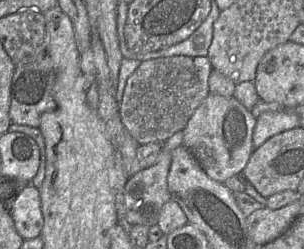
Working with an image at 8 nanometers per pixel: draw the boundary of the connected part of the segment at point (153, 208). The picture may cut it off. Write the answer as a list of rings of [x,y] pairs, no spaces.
[[[183,130],[176,132],[163,143],[163,149],[156,164],[143,169],[129,177],[124,187],[124,203],[126,216],[131,225],[146,225],[151,227],[158,224],[162,206],[171,199],[168,189],[168,174],[172,161],[172,151],[183,145]]]

